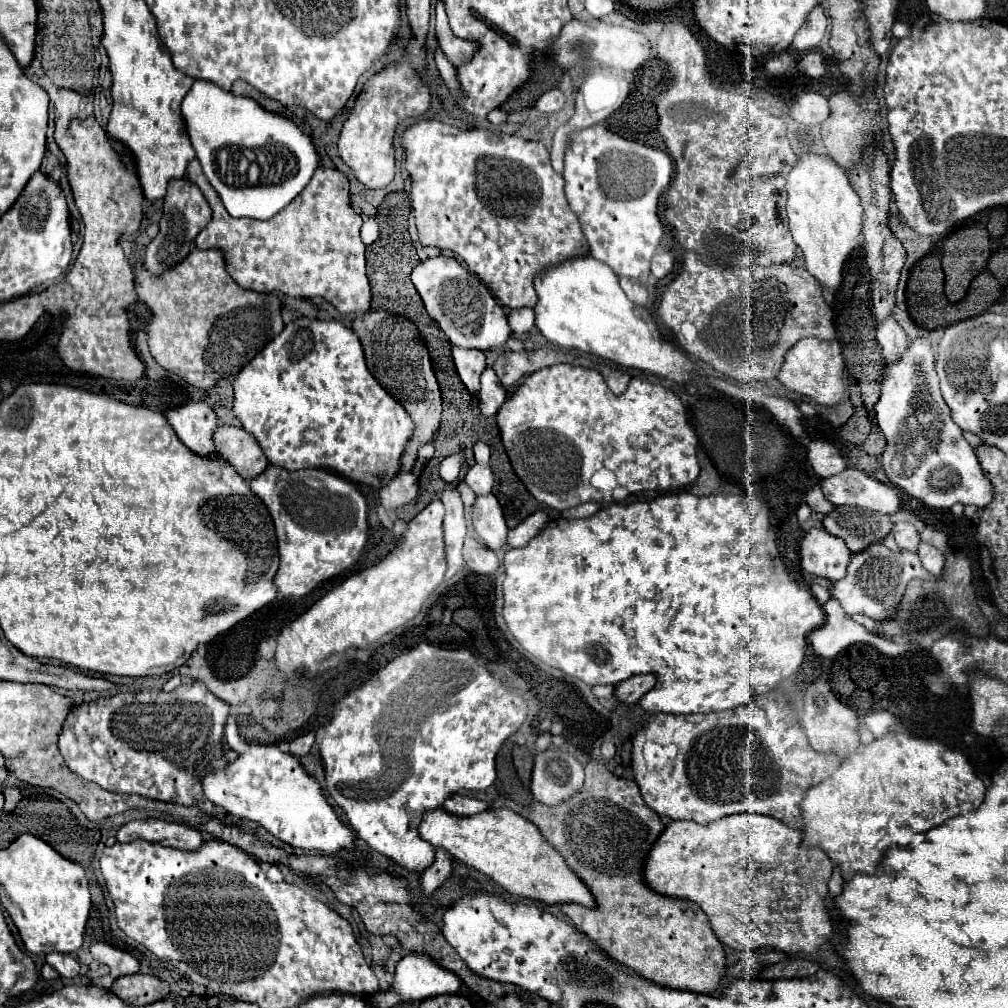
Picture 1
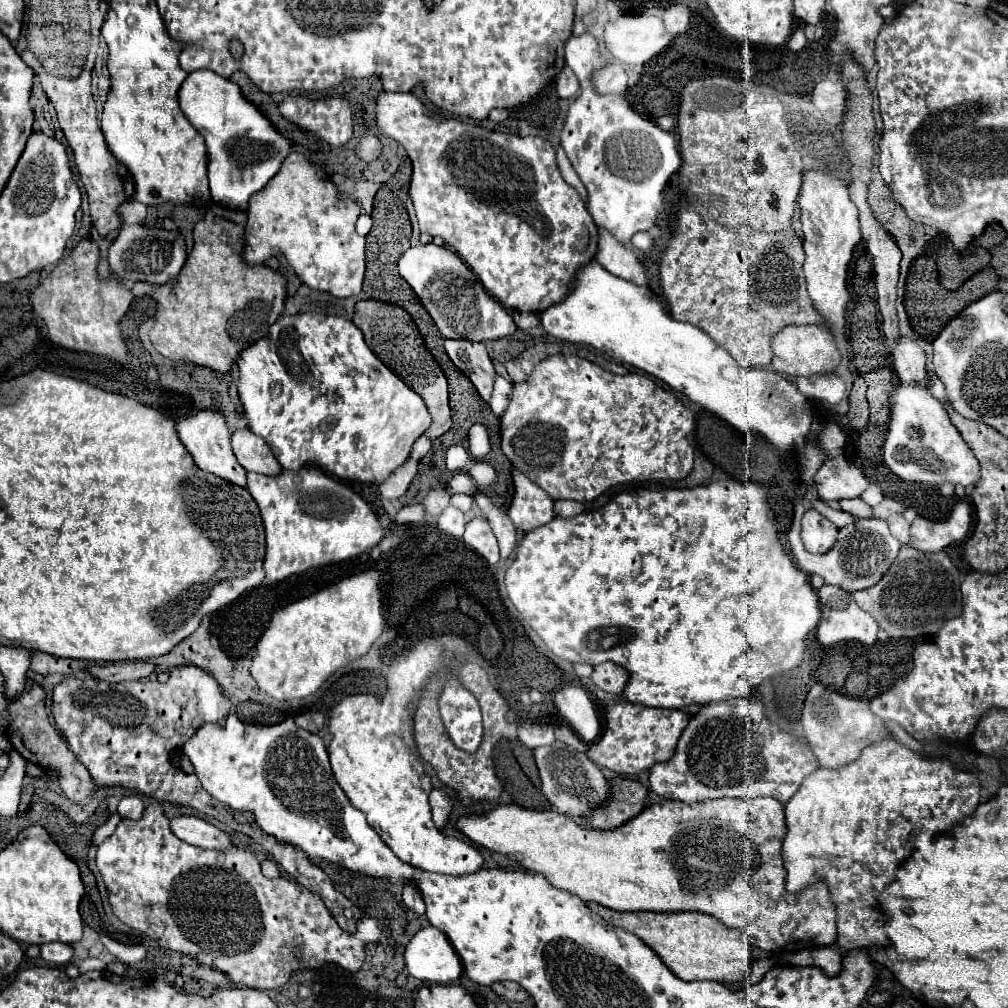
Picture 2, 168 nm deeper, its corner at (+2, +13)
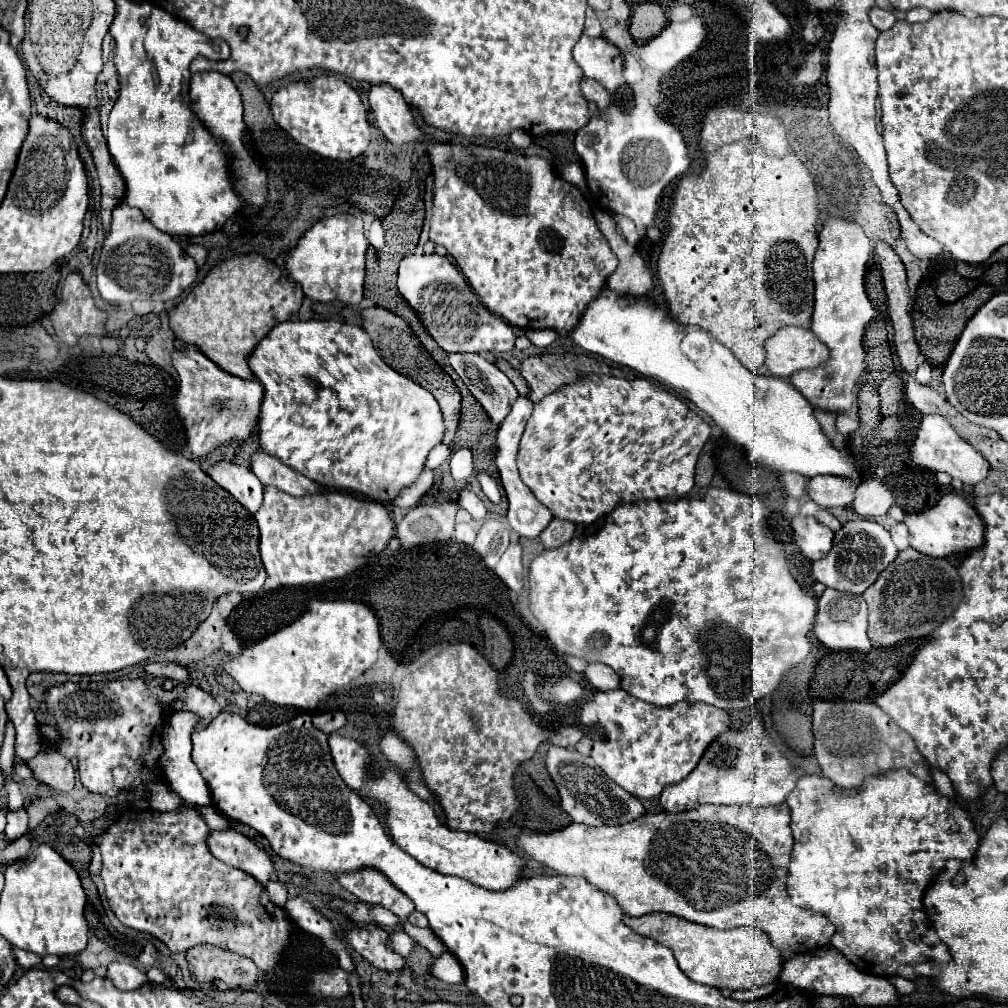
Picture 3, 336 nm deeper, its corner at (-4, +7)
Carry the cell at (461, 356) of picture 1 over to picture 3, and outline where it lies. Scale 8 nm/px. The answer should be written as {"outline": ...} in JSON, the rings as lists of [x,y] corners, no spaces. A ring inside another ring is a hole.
{"outline":[[[450,353],[448,357],[452,369],[482,405],[490,421],[500,425],[512,409],[512,403],[518,399],[518,391],[510,379],[492,361],[476,353]]]}

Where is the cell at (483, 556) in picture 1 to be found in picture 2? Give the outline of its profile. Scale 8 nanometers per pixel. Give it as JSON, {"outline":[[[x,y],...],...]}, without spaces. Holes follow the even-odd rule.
{"outline":[[[472,519],[466,525],[464,543],[468,547],[472,547],[474,551],[478,551],[490,565],[498,563],[498,559],[500,559],[498,543],[496,543],[496,537],[494,537],[490,525],[484,519]]]}

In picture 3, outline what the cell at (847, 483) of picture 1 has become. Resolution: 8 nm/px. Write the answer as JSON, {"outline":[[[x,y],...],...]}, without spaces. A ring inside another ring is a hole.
{"outline":[[[834,475],[812,477],[806,483],[808,497],[824,509],[848,507],[854,501],[854,491],[856,491],[856,483],[850,483],[848,479]]]}

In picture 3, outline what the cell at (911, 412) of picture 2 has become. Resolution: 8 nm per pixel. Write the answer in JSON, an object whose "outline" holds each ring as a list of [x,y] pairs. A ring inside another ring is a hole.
{"outline":[[[924,415],[918,429],[918,437],[912,447],[912,463],[930,471],[944,471],[954,479],[960,479],[964,485],[976,485],[988,475],[988,461],[976,451],[968,441],[964,441],[942,415]]]}

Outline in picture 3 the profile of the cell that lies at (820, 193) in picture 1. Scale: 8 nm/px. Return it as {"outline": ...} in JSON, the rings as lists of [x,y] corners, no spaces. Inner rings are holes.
{"outline":[[[828,217],[818,235],[820,245],[814,257],[814,313],[812,333],[830,349],[828,363],[812,371],[796,371],[790,383],[810,401],[812,407],[844,413],[854,405],[856,387],[862,373],[856,373],[856,311],[876,311],[864,289],[864,273],[872,243],[860,225]]]}

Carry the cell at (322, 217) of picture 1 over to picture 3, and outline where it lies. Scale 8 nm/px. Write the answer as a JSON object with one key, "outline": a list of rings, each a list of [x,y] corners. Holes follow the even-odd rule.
{"outline":[[[340,213],[314,223],[302,233],[300,239],[285,257],[290,277],[302,287],[304,295],[312,301],[342,301],[358,305],[364,297],[364,259],[368,241],[364,237],[362,217]]]}

